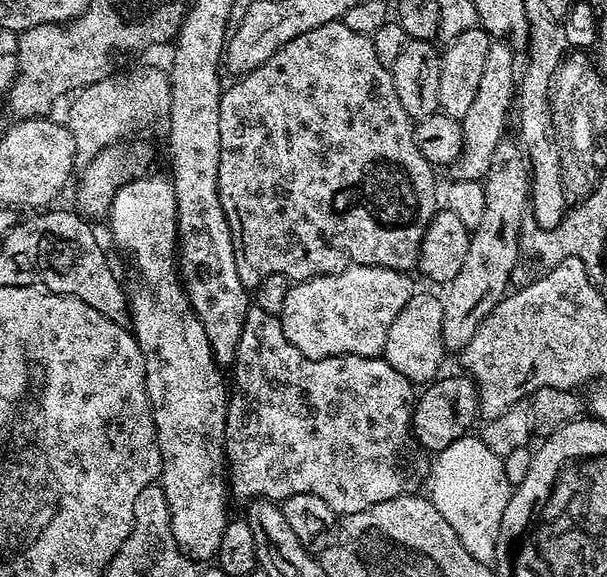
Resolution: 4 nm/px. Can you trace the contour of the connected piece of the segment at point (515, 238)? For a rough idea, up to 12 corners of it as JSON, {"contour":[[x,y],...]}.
{"contour":[[499,141],[485,210],[442,293],[441,334],[459,354],[508,295],[529,212],[529,161]]}

